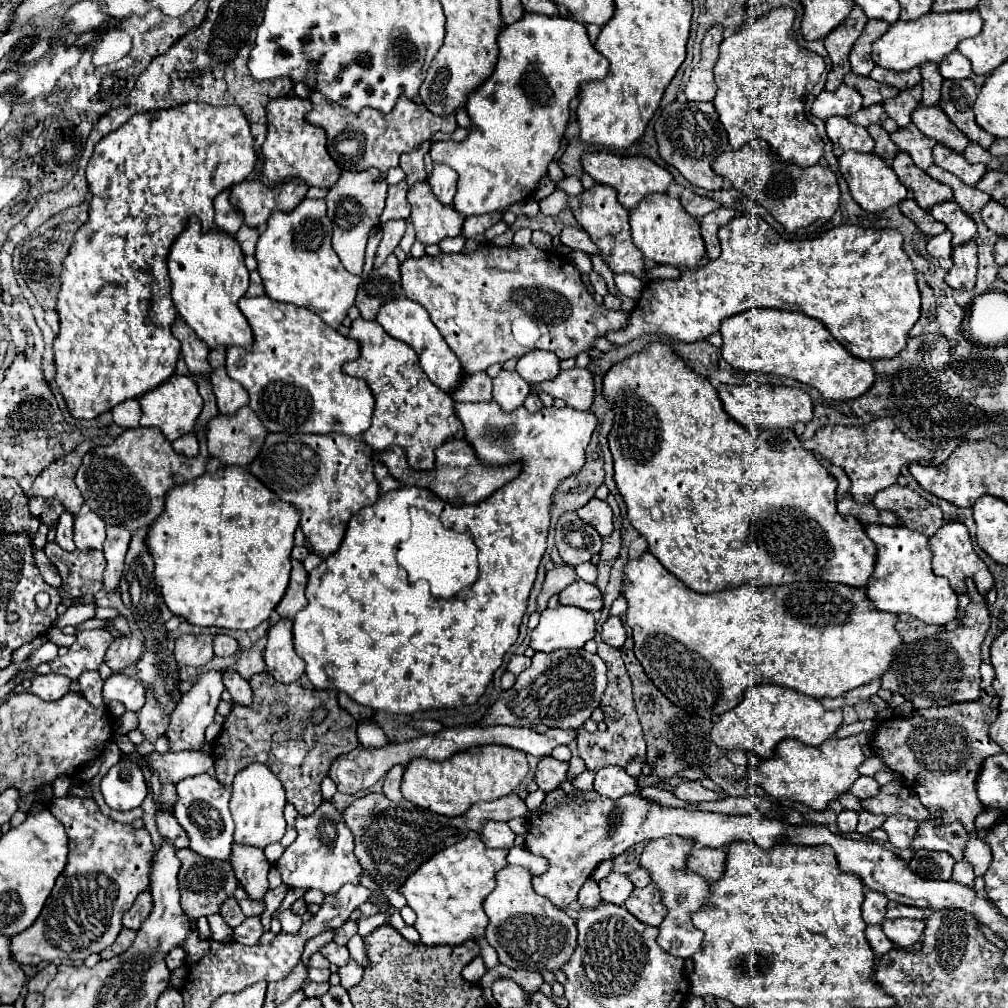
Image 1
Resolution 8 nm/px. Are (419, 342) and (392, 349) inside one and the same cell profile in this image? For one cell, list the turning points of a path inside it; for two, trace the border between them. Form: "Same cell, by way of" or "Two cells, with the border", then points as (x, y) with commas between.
Two cells, with the border (375, 320), (382, 326), (384, 332), (387, 332), (392, 338), (396, 338), (396, 340), (405, 342), (410, 346), (417, 354), (421, 369), (430, 381)

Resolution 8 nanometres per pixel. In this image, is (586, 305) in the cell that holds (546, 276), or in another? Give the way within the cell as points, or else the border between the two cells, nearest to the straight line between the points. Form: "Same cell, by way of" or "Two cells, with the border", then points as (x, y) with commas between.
Same cell, by way of (573, 299)

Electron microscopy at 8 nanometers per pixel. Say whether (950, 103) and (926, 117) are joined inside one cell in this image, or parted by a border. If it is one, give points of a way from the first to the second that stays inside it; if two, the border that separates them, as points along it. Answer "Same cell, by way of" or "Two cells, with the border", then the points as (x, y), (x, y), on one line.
Two cells, with the border (939, 105), (953, 122), (953, 125), (956, 125), (957, 129), (960, 129), (961, 133), (964, 133), (965, 137), (969, 138), (969, 141)

